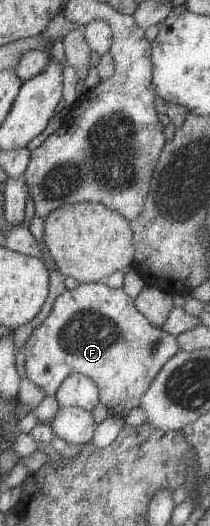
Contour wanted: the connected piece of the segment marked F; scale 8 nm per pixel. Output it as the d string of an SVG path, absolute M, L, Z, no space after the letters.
M105 282L78 283L74 289L66 288L66 290L54 300L47 317L45 317L41 324L34 328L29 336L27 336L24 344L24 376L29 379L34 386L39 386L44 393L44 396L54 395L60 382L66 376L69 376L71 373L79 373L88 376L95 383L95 386L97 386L98 402L104 404L108 408L109 413L115 414L122 419L126 417L126 414L132 408L140 406L140 398L147 388L149 388L151 381L156 377L159 369L180 350L176 338L172 334L166 333L161 327L157 328L156 326L153 326L147 318L135 308L134 300L125 295L123 289L109 288L105 285Z

